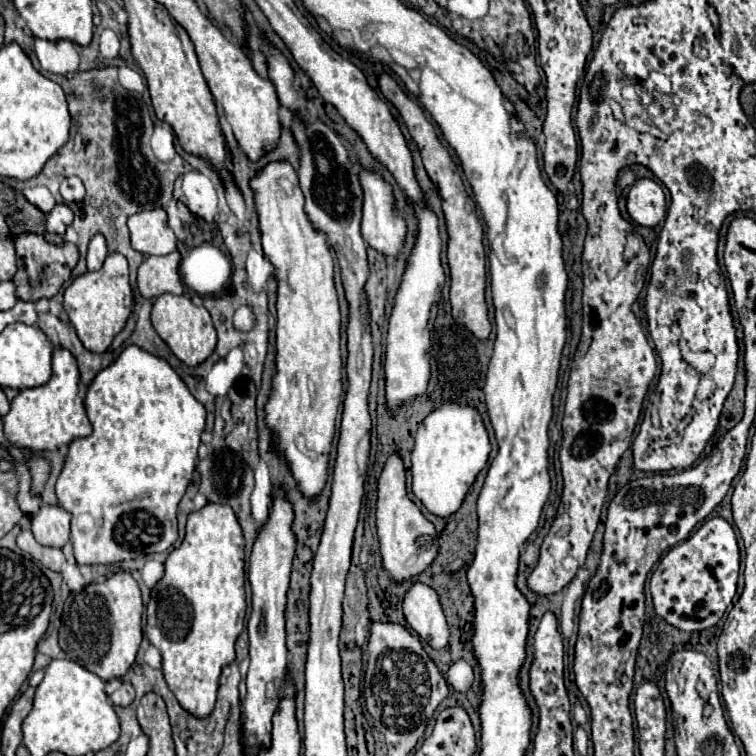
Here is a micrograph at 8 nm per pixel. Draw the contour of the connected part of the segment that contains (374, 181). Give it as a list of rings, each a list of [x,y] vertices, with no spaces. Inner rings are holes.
[[[362,169],[362,173],[360,173],[360,183],[364,189],[364,209],[362,209],[364,241],[384,255],[398,255],[398,251],[402,249],[402,243],[404,243],[404,235],[406,235],[406,221],[402,219],[402,215],[398,211],[392,211],[394,209],[392,187],[380,175],[376,175],[374,171],[366,171],[366,169]]]

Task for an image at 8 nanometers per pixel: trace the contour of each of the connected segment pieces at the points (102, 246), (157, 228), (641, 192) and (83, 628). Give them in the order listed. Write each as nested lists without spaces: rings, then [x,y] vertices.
[[[94,235],[88,247],[88,271],[98,271],[106,259],[106,239],[102,235]]]
[[[164,209],[136,213],[128,219],[132,247],[142,255],[168,255],[176,251],[176,235],[166,223]]]
[[[638,179],[628,193],[628,215],[642,227],[654,227],[666,217],[666,197],[654,179]]]
[[[118,571],[104,583],[86,585],[80,593],[70,593],[64,603],[60,647],[66,657],[96,673],[102,681],[120,679],[132,667],[142,641],[142,597],[130,573]]]

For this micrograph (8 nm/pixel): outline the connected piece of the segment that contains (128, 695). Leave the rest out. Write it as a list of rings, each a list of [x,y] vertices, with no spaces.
[[[122,683],[122,687],[110,695],[110,701],[112,701],[114,705],[128,707],[128,705],[134,701],[134,687],[132,687],[130,683]]]

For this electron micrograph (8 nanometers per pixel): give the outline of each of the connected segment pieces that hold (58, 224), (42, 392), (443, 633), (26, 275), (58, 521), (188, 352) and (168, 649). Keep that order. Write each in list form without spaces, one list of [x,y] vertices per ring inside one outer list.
[[[56,205],[56,207],[48,213],[46,231],[64,237],[64,231],[66,231],[68,225],[72,225],[72,219],[74,219],[74,213],[70,211],[68,205]]]
[[[54,349],[52,355],[52,377],[42,387],[32,387],[20,391],[10,407],[10,413],[4,417],[4,435],[10,445],[28,449],[32,453],[56,451],[62,445],[70,445],[74,439],[88,437],[92,433],[92,425],[86,417],[84,403],[78,397],[80,373],[76,367],[76,359],[66,349]]]
[[[412,583],[402,599],[402,607],[408,625],[418,633],[420,639],[430,643],[434,649],[448,645],[450,631],[438,601],[438,593],[430,585]]]
[[[18,235],[16,243],[16,259],[18,259],[18,273],[14,275],[16,295],[22,301],[38,301],[38,299],[52,299],[66,281],[70,281],[70,273],[78,263],[78,249],[72,243],[64,243],[62,247],[50,245],[42,235]]]
[[[42,505],[32,517],[32,533],[42,547],[62,549],[70,539],[70,513],[62,507]]]
[[[172,293],[160,295],[152,307],[152,325],[156,333],[166,341],[166,345],[172,349],[172,353],[188,367],[204,363],[216,347],[216,331],[210,313],[204,307],[196,307],[184,295],[172,295]]]
[[[208,503],[204,509],[190,513],[186,537],[182,545],[168,555],[164,567],[166,573],[152,589],[152,597],[146,607],[146,635],[162,655],[162,673],[168,689],[190,715],[204,719],[214,711],[222,667],[236,659],[234,643],[244,627],[246,616],[244,539],[232,507]]]

